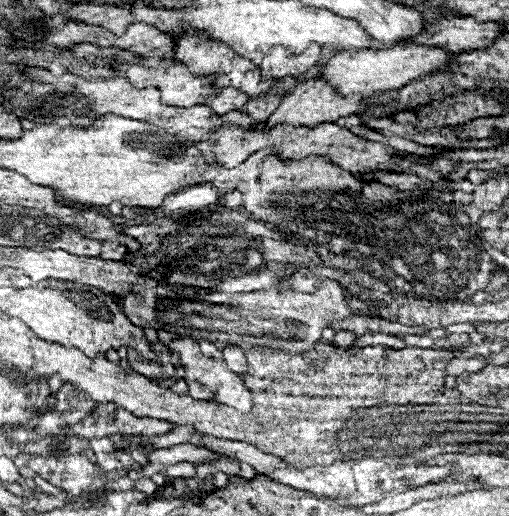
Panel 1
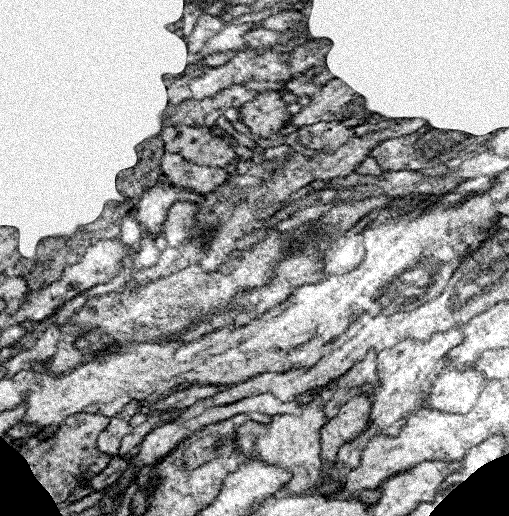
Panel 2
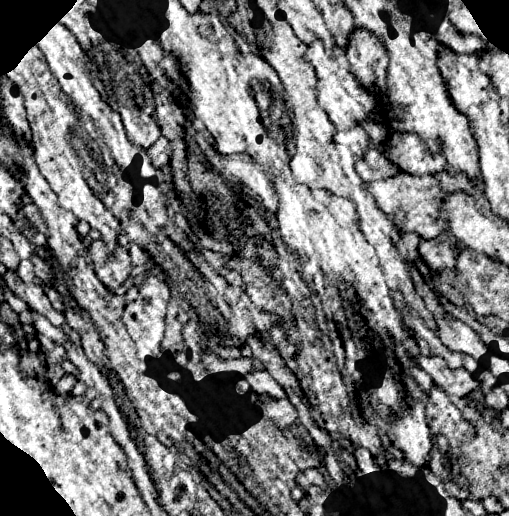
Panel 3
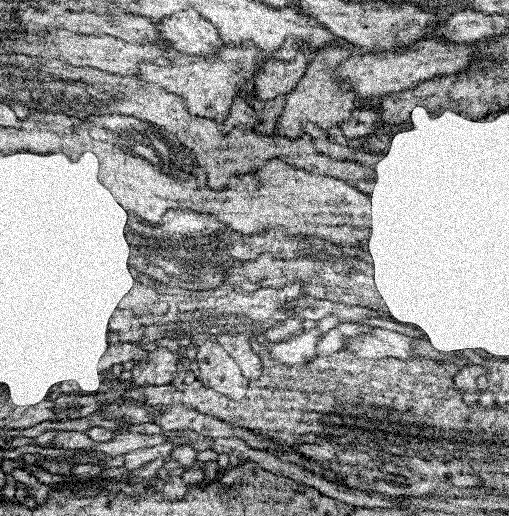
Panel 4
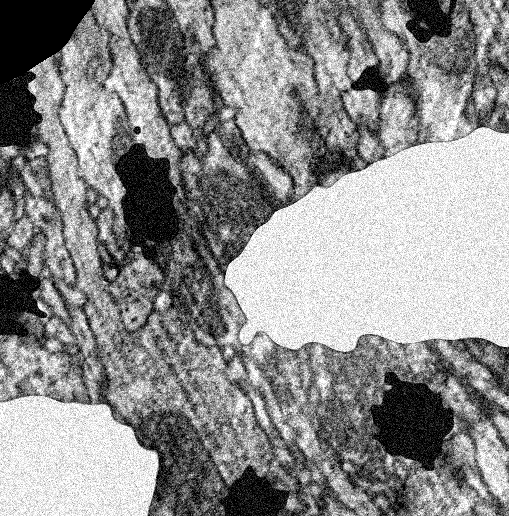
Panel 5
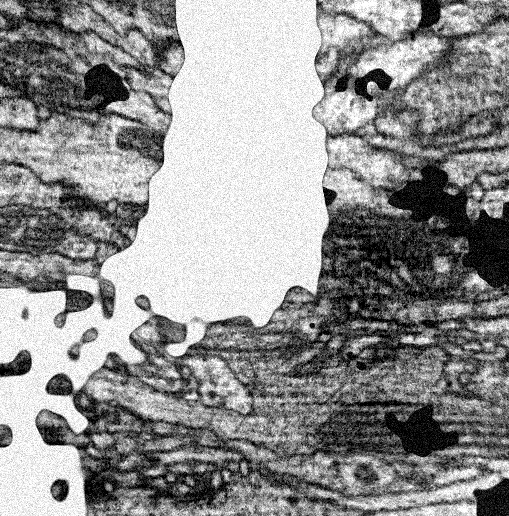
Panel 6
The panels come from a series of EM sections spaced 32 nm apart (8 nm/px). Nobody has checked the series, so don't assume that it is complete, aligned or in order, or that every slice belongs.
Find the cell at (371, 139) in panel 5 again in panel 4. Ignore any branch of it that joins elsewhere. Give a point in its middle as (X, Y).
(239, 115)

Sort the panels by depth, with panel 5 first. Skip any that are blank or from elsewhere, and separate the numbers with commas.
5, 1, 6, 3, 4, 2

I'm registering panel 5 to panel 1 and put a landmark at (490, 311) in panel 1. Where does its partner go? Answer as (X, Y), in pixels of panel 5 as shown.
(341, 483)

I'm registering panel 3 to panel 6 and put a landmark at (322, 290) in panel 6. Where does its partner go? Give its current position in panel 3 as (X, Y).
(275, 312)

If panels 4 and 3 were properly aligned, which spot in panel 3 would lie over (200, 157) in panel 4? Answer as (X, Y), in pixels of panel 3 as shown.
(302, 138)

